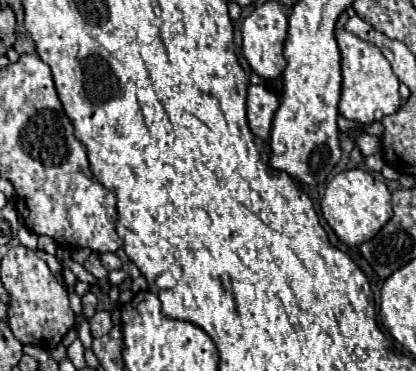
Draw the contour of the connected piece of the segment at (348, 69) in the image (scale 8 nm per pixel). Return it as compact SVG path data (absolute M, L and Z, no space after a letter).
M344 29L334 31L334 35L340 49L340 69L342 69L342 93L340 93L338 113L344 119L352 119L364 125L370 125L374 121L380 121L386 115L396 113L400 109L398 77L394 75L382 51L376 45L362 41L360 37Z

